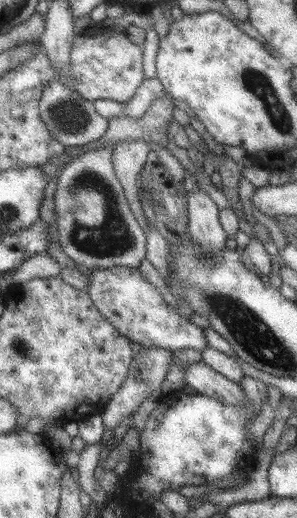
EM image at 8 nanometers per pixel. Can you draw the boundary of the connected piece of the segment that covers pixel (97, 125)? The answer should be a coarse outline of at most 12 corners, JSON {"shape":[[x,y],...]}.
{"shape":[[60,80],[43,88],[39,114],[66,148],[99,140],[109,120]]}

